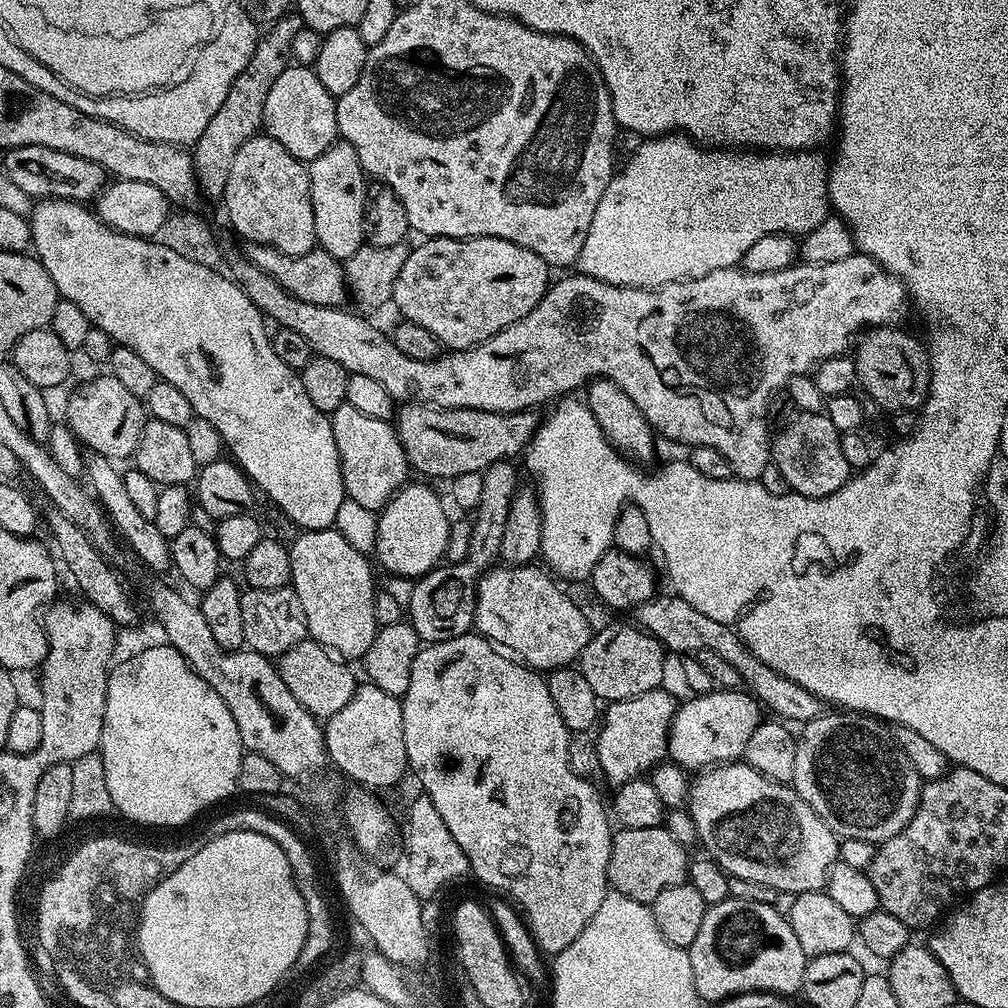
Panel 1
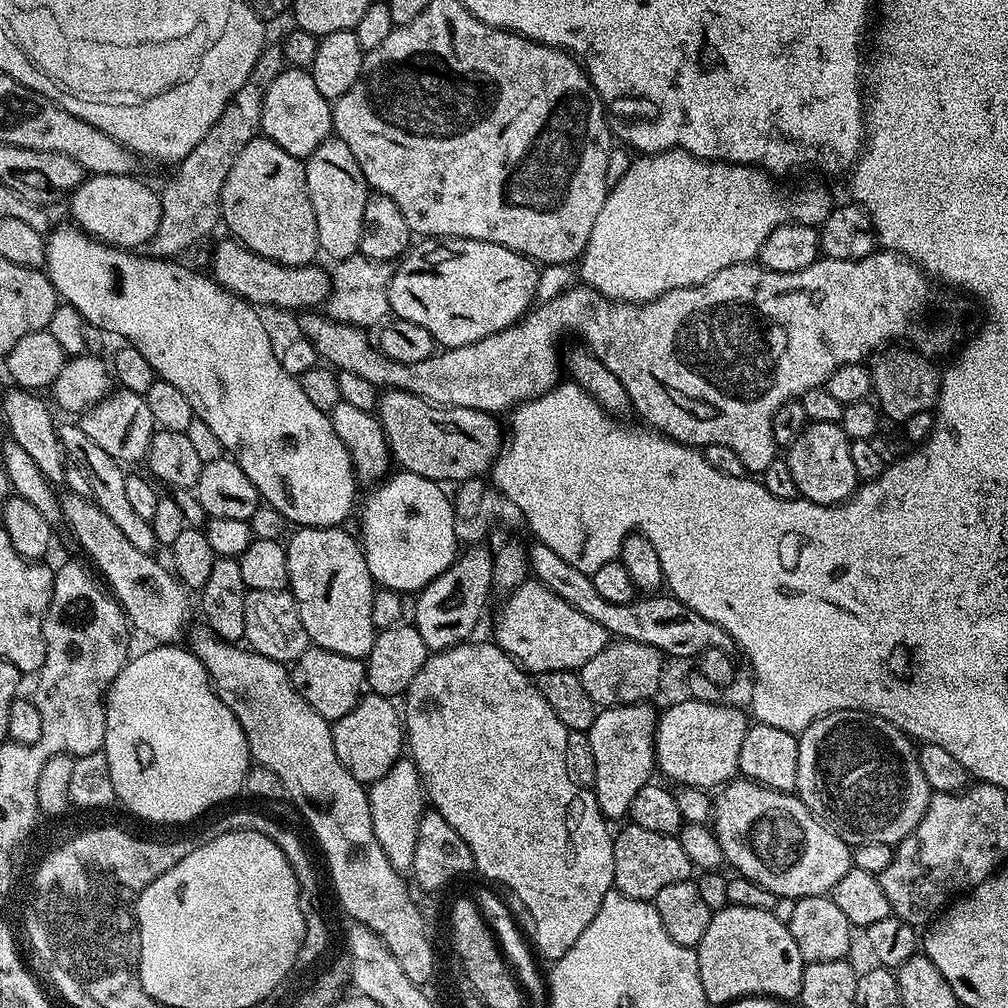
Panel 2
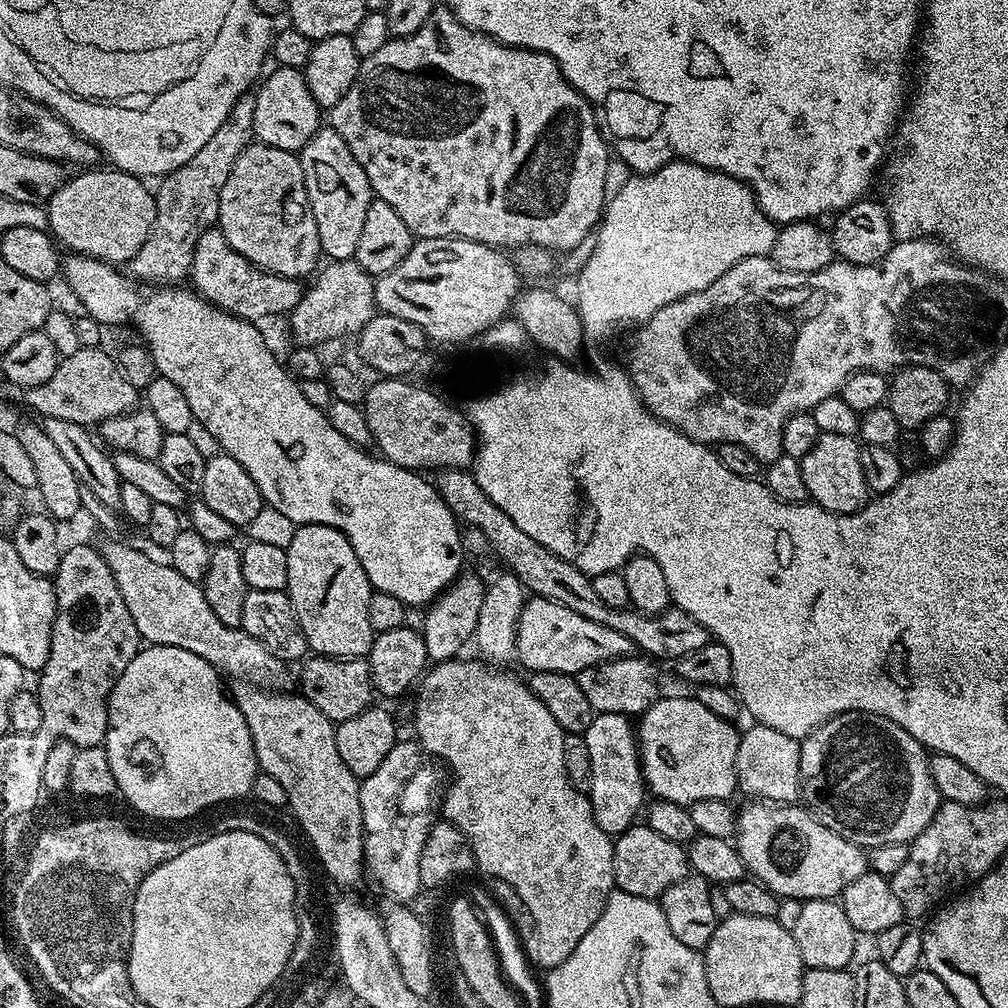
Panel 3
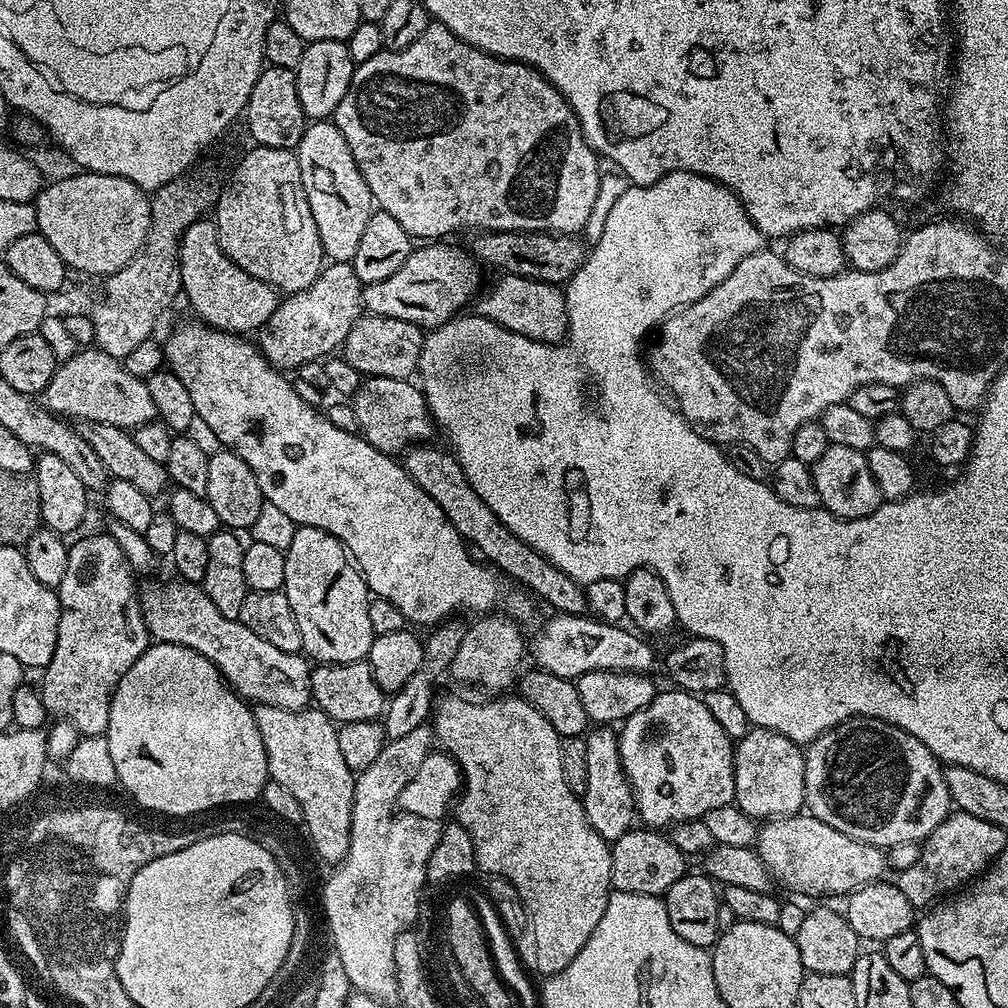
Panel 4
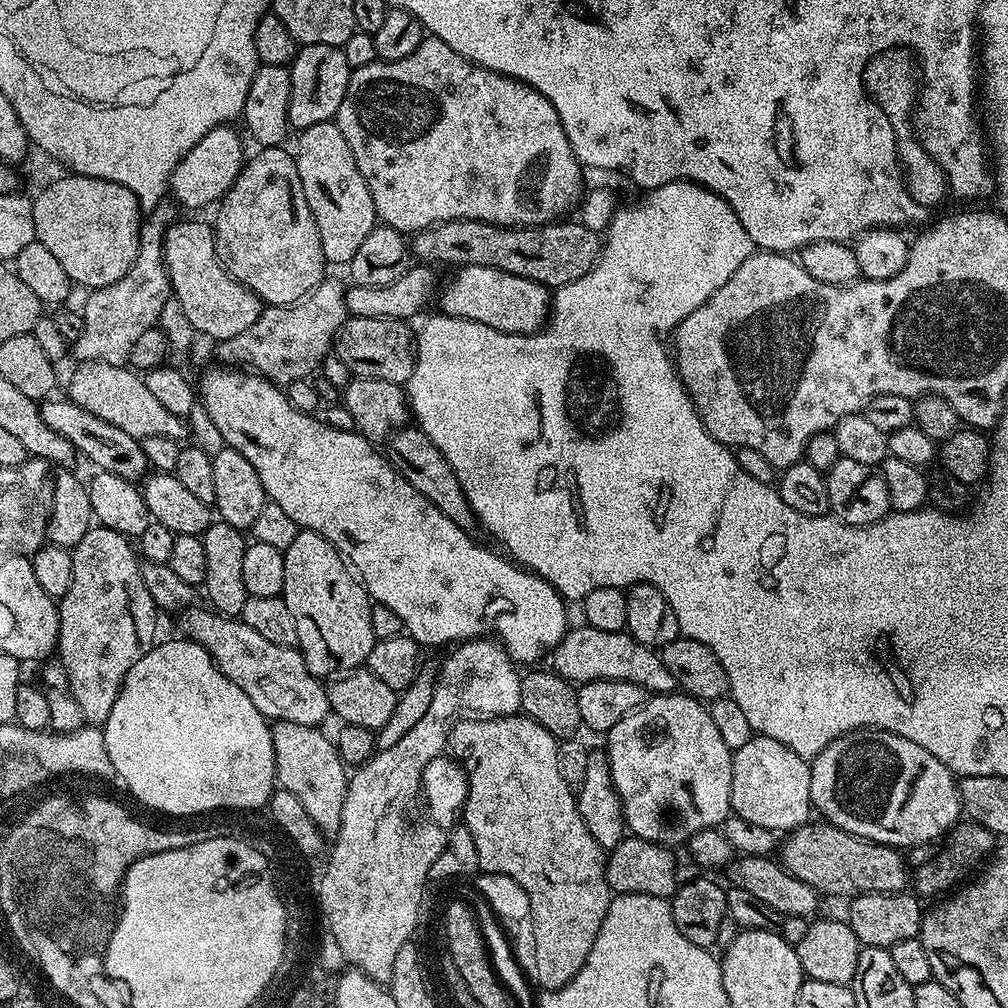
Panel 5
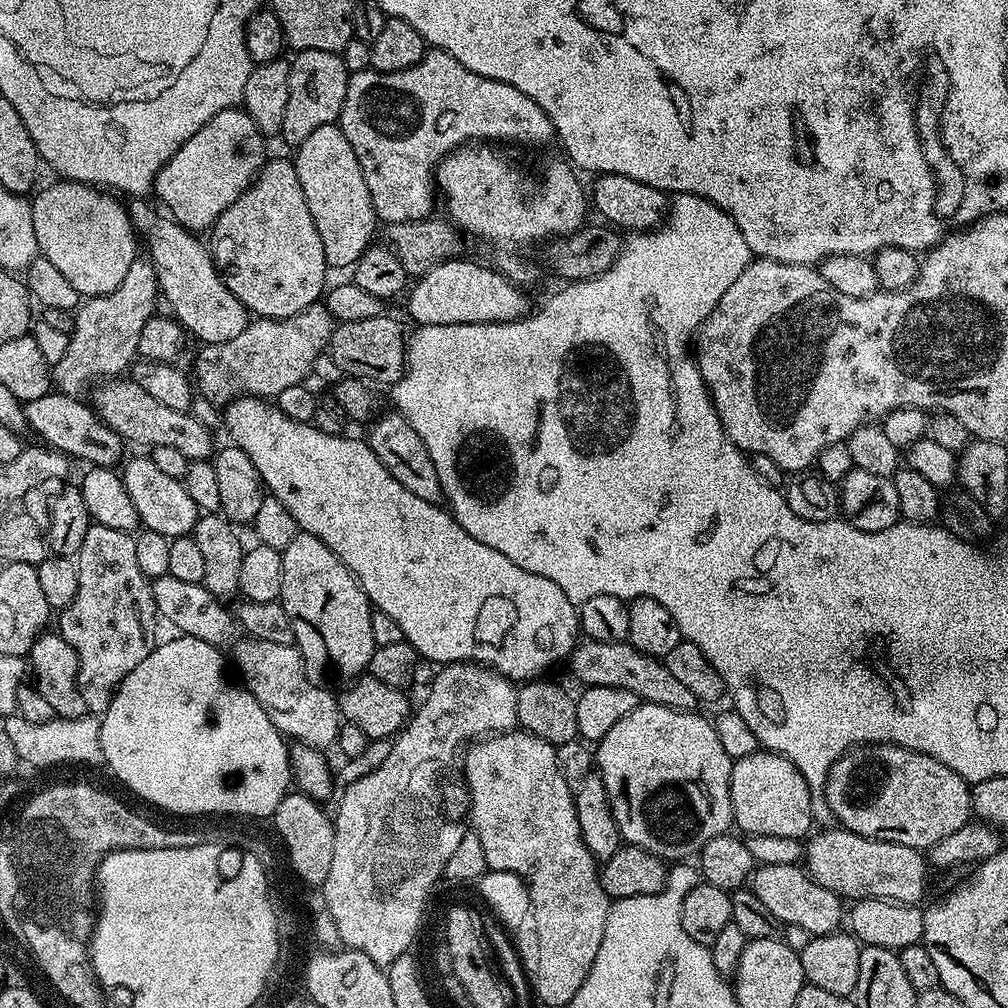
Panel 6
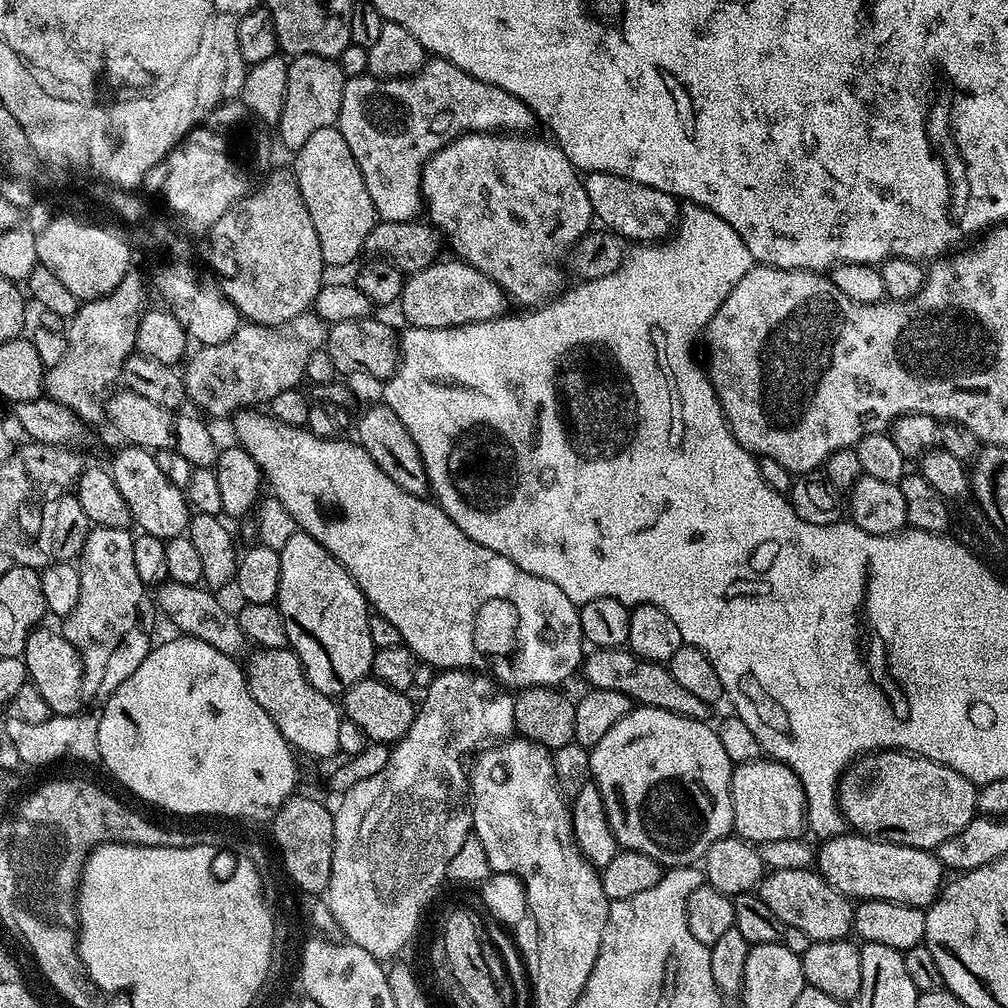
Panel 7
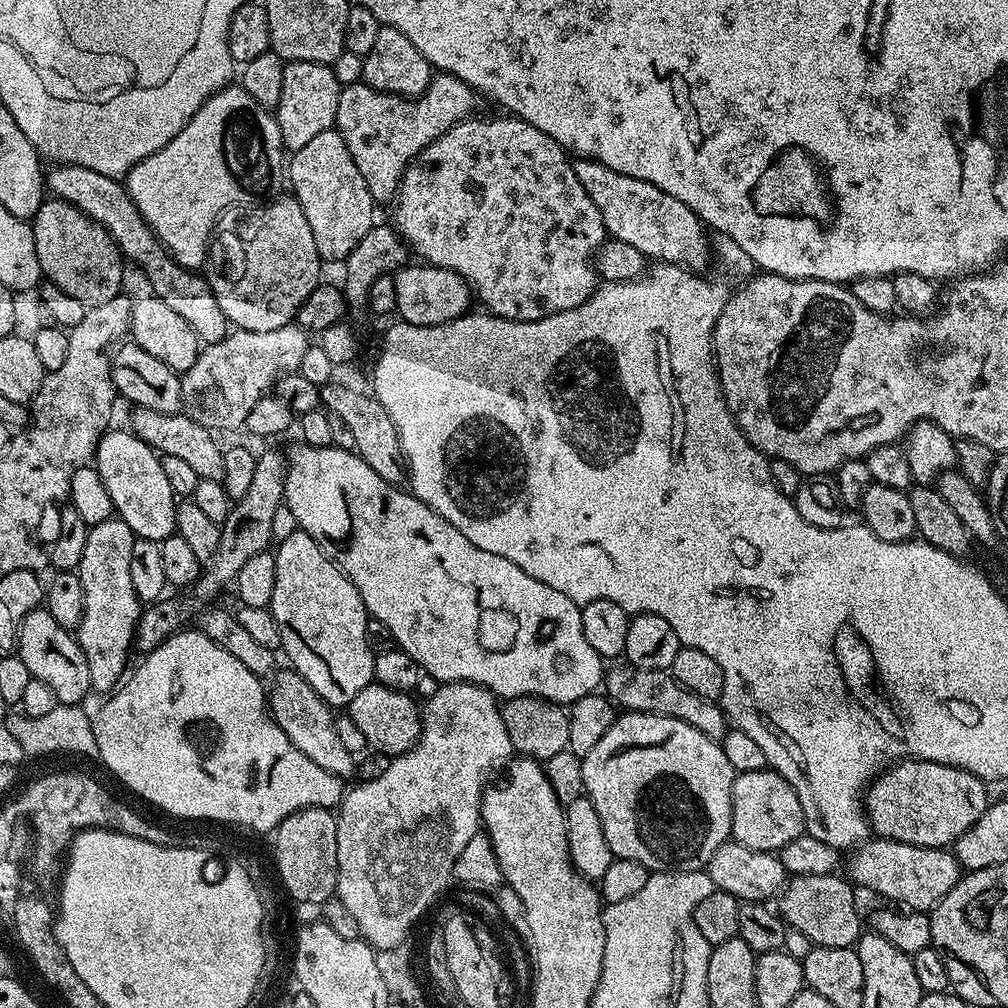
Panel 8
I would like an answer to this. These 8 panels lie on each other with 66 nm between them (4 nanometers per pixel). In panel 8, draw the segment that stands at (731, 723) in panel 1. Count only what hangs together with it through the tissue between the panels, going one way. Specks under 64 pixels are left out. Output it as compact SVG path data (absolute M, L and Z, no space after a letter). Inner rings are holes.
M624 712L617 715L614 726L602 734L594 750L586 754L580 761L582 766L582 782L584 796L598 810L598 818L602 818L602 834L606 834L606 842L610 846L613 857L618 860L629 860L646 866L652 872L699 872L707 869L710 858L718 846L722 846L732 834L732 787L738 775L730 766L730 758L726 758L723 743L706 738L702 730L694 730L686 722L669 716L655 716L645 712Z

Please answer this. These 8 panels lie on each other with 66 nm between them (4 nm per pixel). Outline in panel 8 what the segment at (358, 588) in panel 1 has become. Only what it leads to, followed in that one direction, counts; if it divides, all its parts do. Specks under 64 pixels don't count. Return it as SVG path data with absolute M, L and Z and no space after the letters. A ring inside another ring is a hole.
M297 530L274 548L278 574L270 605L278 622L280 648L296 672L333 709L343 709L366 685L373 683L374 662L366 626L370 619L362 598L346 574L328 557L314 537Z

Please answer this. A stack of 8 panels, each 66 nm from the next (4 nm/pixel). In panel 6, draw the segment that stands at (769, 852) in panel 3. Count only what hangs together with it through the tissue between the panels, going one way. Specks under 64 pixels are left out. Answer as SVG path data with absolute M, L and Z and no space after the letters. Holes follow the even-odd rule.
M839 826L818 832L807 841L809 844L803 849L802 856L806 861L808 875L826 886L826 890L841 898L849 896L852 902L878 898L899 900L902 904L921 903L920 899L928 888L930 873L930 865L921 849L885 840L871 840Z

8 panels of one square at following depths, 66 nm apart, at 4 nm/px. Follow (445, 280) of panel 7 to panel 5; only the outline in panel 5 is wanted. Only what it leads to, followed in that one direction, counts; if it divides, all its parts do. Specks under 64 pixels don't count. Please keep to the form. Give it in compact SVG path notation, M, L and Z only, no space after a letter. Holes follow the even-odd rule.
M460 266L448 280L448 285L441 287L438 292L439 311L445 316L466 318L474 322L482 322L499 332L522 334L529 336L538 332L550 320L550 292L547 287L534 282L530 278L522 278L518 274L510 274L506 270L498 270L494 266Z

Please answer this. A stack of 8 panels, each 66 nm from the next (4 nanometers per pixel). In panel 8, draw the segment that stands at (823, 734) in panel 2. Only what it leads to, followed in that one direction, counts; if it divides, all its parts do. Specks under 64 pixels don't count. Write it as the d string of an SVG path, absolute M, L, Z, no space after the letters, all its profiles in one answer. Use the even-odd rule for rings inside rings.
M909 758L887 768L868 785L862 799L871 831L877 837L897 840L903 844L913 844L923 848L948 848L987 810L990 797L989 785L979 780L975 772L967 772L949 764L939 764L929 760Z

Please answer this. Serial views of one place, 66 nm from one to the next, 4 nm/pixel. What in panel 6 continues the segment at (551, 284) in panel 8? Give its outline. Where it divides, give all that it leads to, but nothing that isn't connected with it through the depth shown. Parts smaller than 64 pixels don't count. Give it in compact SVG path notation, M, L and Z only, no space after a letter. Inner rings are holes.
M469 142L459 148L455 148L448 156L445 156L439 164L436 165L436 170L434 173L434 184L440 192L444 195L444 204L448 207L448 212L446 212L447 219L451 220L457 228L460 229L461 233L467 234L469 237L477 236L484 244L489 244L492 247L492 260L491 263L494 265L496 271L501 272L505 278L511 280L513 284L519 284L521 286L529 286L536 280L536 268L531 264L530 261L524 257L524 251L527 248L532 248L535 244L540 244L544 239L546 241L552 242L559 237L564 237L570 235L572 232L578 231L580 228L584 227L586 224L586 219L584 219L584 211L590 208L589 201L586 199L586 188L580 185L580 180L576 175L578 175L577 169L573 167L567 159L561 158L561 160L552 160L544 168L544 180L536 180L531 184L530 181L524 177L524 172L516 164L511 164L502 153L499 152L499 147L493 146L488 142Z

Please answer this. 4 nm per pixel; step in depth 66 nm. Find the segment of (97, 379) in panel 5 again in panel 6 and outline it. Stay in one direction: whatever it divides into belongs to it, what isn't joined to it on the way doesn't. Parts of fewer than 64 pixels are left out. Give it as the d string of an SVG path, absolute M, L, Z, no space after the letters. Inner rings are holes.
M114 378L101 383L93 394L97 415L127 443L140 444L146 448L175 446L190 462L209 459L213 455L215 446L209 427L200 423L189 411L171 410L170 406L155 401L142 386L130 378Z

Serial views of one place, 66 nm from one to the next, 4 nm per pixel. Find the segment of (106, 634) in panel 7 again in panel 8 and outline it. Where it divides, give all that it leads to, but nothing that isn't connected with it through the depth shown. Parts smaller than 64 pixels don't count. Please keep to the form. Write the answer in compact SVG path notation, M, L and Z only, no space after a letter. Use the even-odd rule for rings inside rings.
M113 518L89 527L86 546L82 550L78 571L84 591L84 616L74 635L82 646L82 654L86 654L90 682L97 693L111 693L121 683L129 667L128 651L133 651L136 628L140 625L142 602L130 578L130 550L136 539L124 520Z

